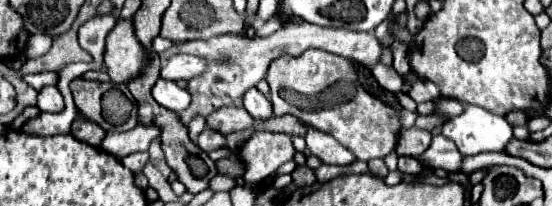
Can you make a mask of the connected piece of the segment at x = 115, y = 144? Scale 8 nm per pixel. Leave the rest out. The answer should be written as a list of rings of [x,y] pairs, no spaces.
[[[138,124],[136,128],[128,130],[128,132],[106,134],[106,138],[102,142],[102,150],[106,150],[108,154],[112,154],[116,158],[124,158],[134,152],[146,152],[148,144],[158,136],[160,136],[160,128]]]

